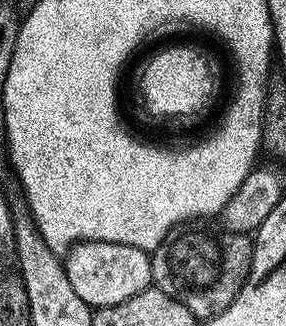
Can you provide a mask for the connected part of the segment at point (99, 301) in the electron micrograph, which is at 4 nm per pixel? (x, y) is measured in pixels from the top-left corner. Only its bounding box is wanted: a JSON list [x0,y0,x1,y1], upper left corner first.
[63,239,152,309]

